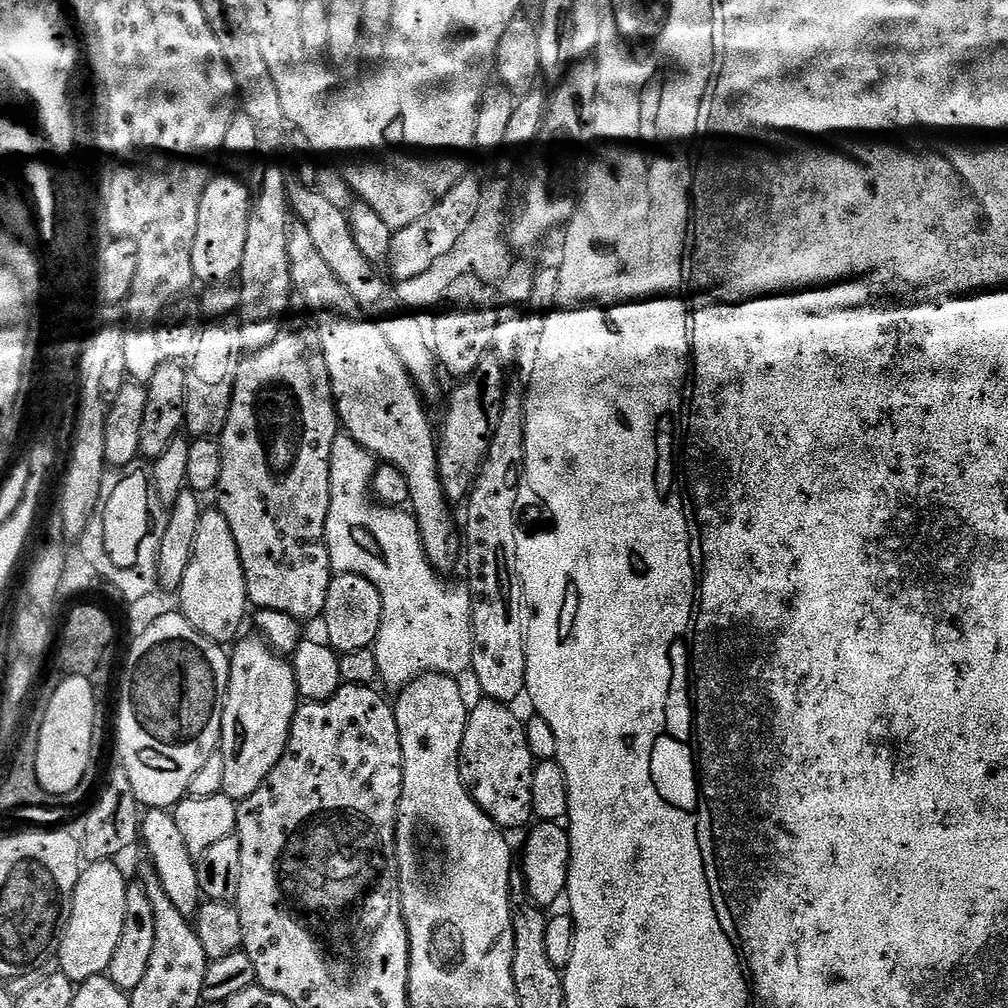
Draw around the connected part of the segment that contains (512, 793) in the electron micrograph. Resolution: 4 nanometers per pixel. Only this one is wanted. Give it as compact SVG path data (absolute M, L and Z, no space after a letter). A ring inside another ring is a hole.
M487 698L468 714L464 741L460 747L460 779L485 814L497 828L520 828L533 819L532 770L534 761L526 742L524 724L516 721L511 707Z

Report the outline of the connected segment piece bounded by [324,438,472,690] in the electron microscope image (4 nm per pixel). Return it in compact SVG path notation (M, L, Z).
M338 438L334 442L330 510L324 531L333 573L361 576L374 585L382 598L386 639L374 648L381 681L384 679L393 690L399 690L428 672L460 678L472 667L472 597L464 590L447 592L442 588L436 570L424 558L415 516L404 510L378 512L372 508L371 463L352 440Z

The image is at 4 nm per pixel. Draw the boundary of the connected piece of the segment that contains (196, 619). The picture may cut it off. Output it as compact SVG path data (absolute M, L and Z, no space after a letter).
M218 510L201 511L190 566L186 566L186 578L182 578L178 599L179 611L205 641L216 646L228 646L241 635L244 611L250 608L244 567L228 523Z

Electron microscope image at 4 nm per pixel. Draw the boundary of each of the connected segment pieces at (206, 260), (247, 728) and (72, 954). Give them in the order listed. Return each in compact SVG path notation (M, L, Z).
M213 175L208 185L202 190L202 198L198 202L198 224L194 230L194 246L190 266L192 275L197 281L205 280L205 285L211 286L228 282L239 273L242 266L242 250L246 248L246 222L252 209L252 194L247 183L235 180L232 176Z
M241 639L231 649L228 689L222 698L224 709L218 755L225 766L223 793L237 802L254 794L254 790L262 786L270 770L274 770L274 766L282 758L298 707L291 663L270 651L269 645L263 639L255 639Z
M111 860L88 864L81 871L72 891L72 902L68 906L66 923L58 940L58 968L74 982L105 975L110 958L114 958L114 946L118 946L118 938L122 938L122 922L126 922L126 898L130 884L124 881L124 872L118 865Z

